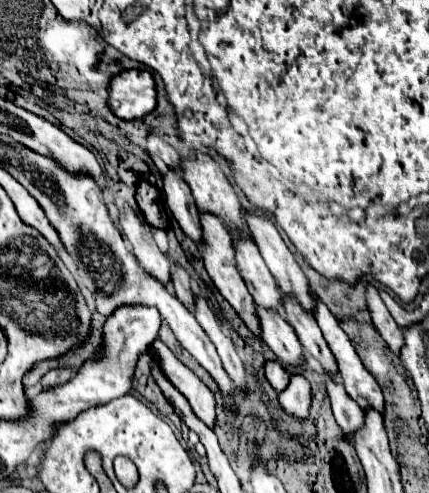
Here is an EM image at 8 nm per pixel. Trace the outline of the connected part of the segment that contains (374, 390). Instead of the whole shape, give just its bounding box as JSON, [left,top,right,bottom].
[316,297,384,415]

